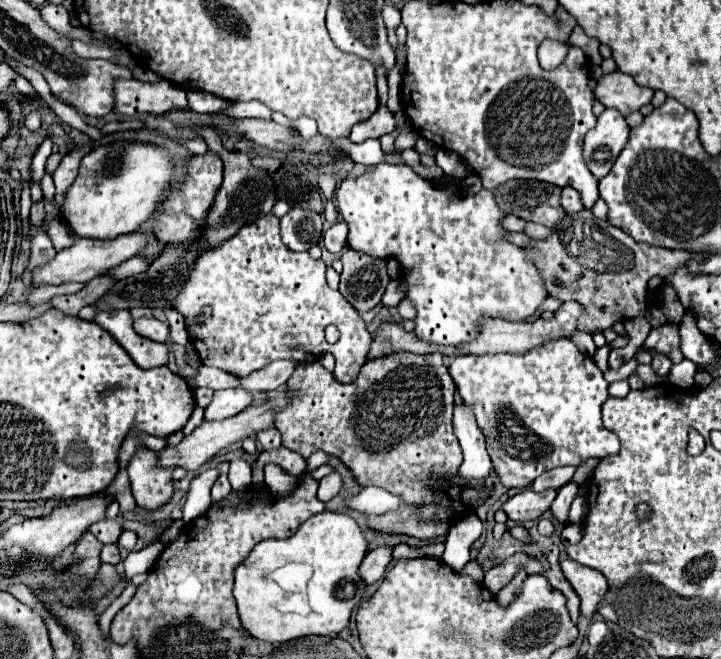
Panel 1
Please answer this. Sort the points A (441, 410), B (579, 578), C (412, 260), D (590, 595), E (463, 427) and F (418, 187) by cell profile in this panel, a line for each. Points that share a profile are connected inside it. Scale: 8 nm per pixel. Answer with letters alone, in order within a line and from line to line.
A
B D
C F
E

